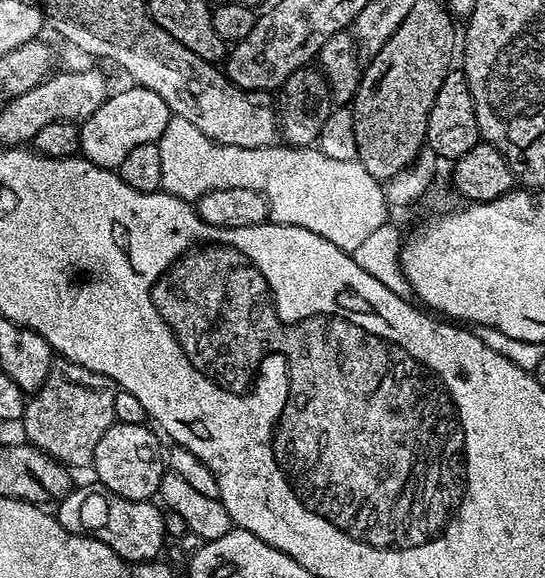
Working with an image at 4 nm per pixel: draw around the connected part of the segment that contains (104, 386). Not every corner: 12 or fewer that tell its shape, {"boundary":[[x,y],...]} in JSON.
{"boundary":[[53,359],[23,439],[87,469],[117,423],[116,383]]}

